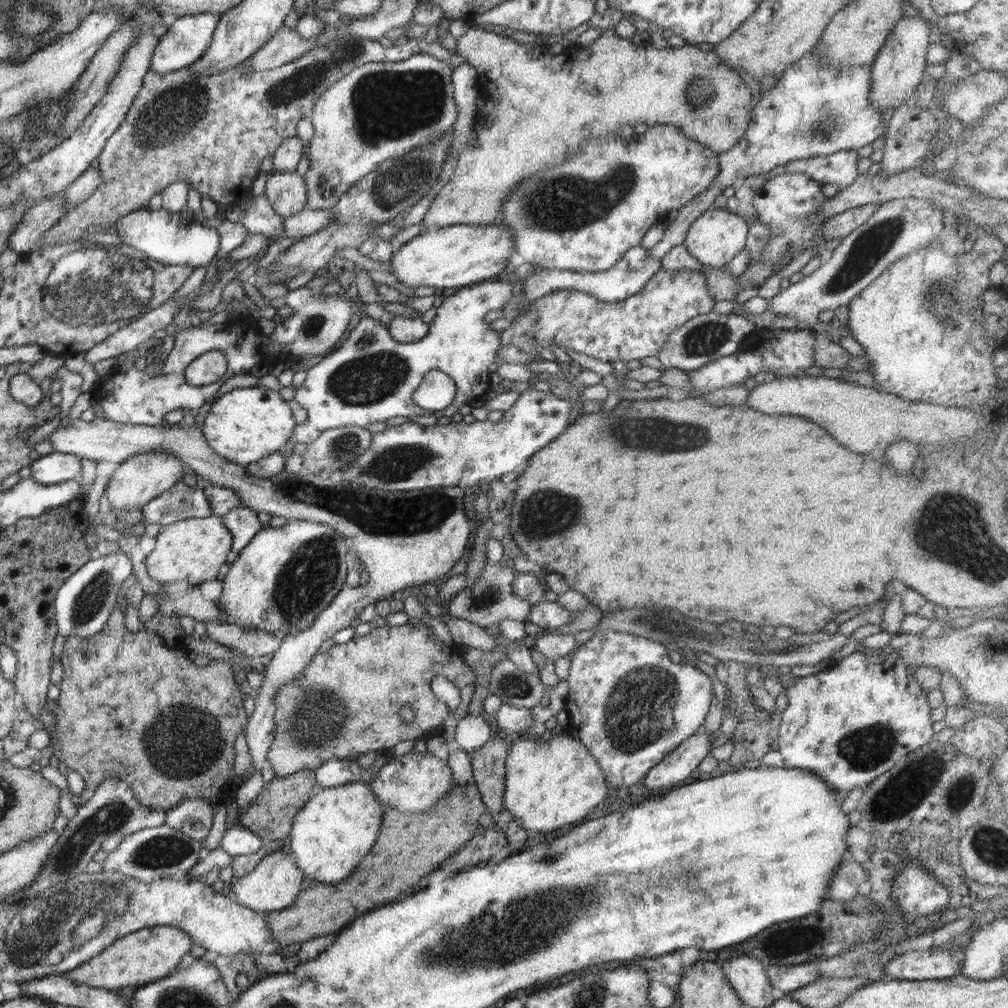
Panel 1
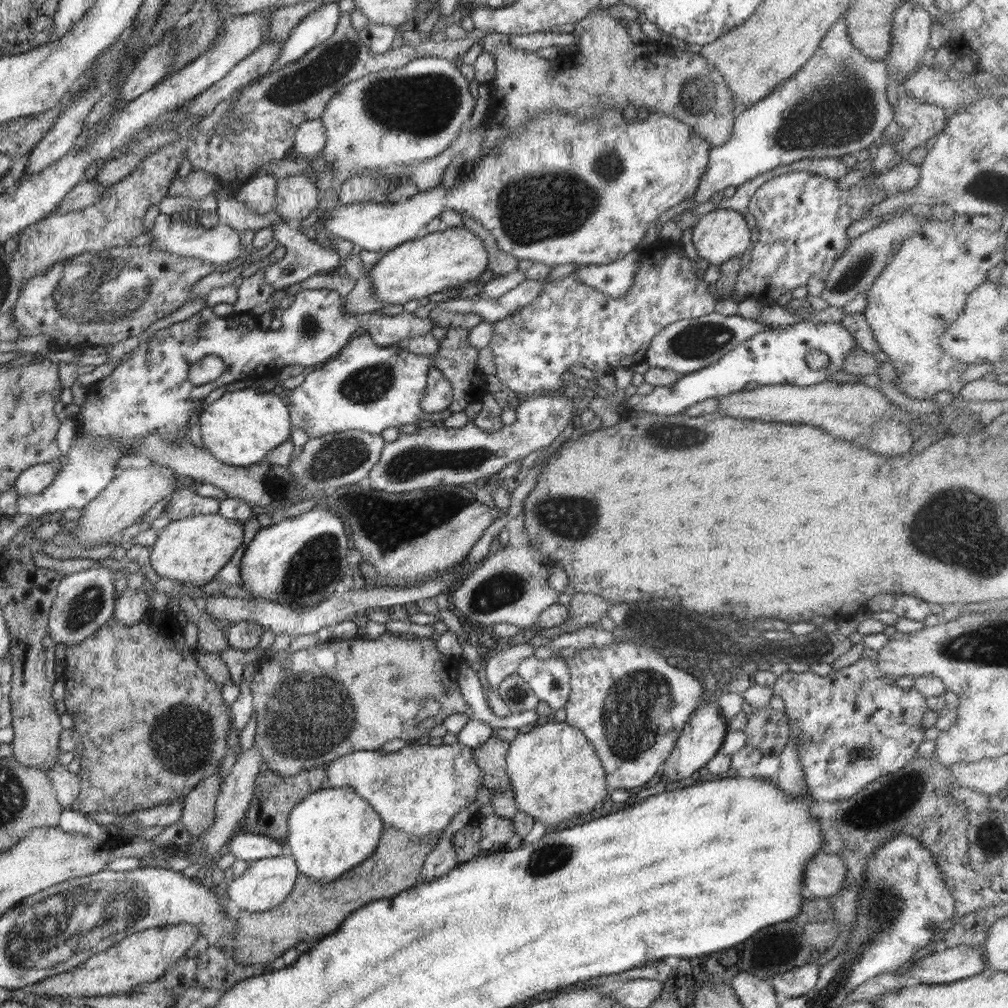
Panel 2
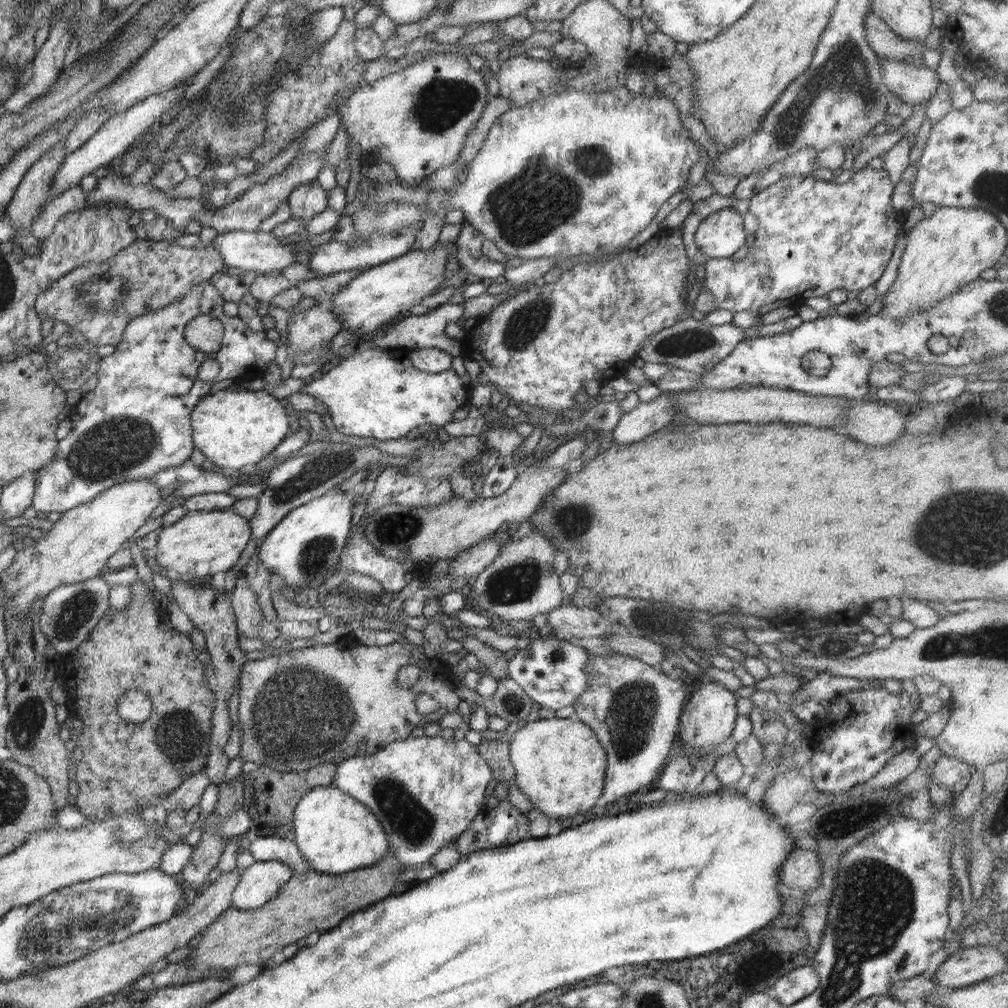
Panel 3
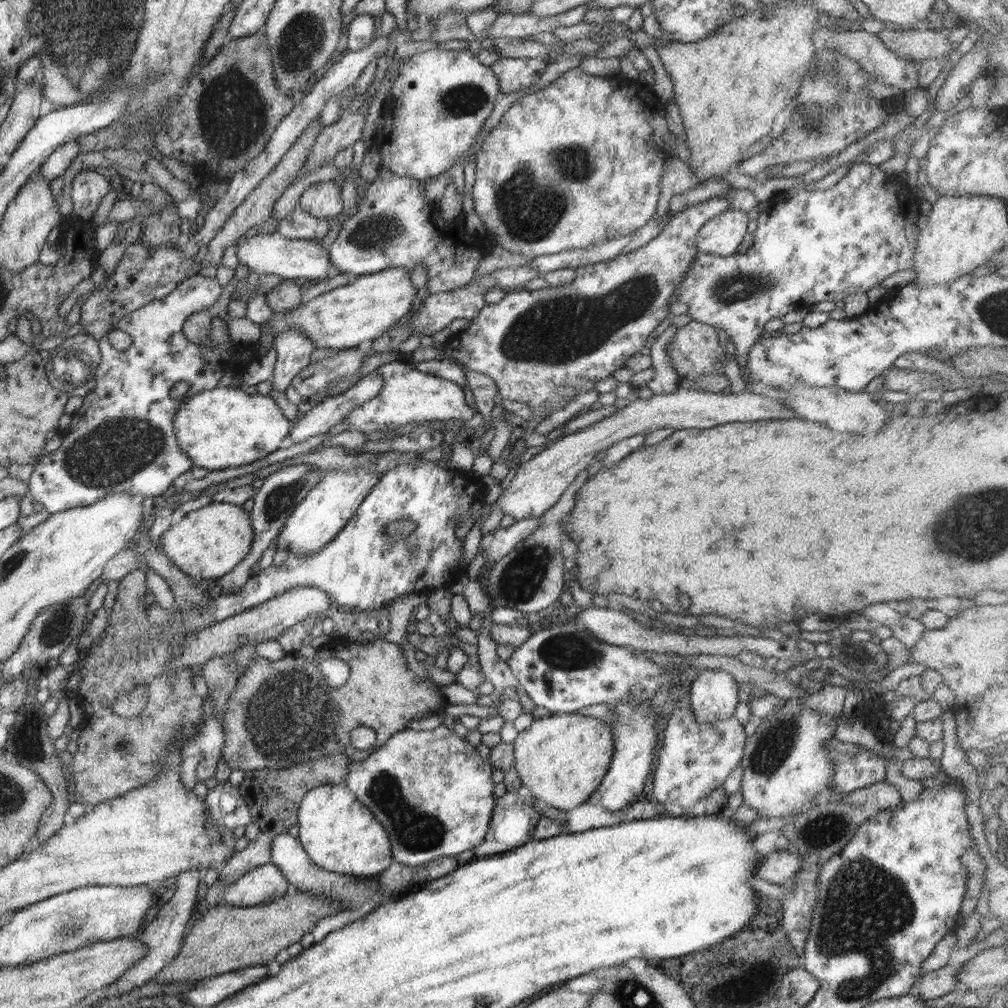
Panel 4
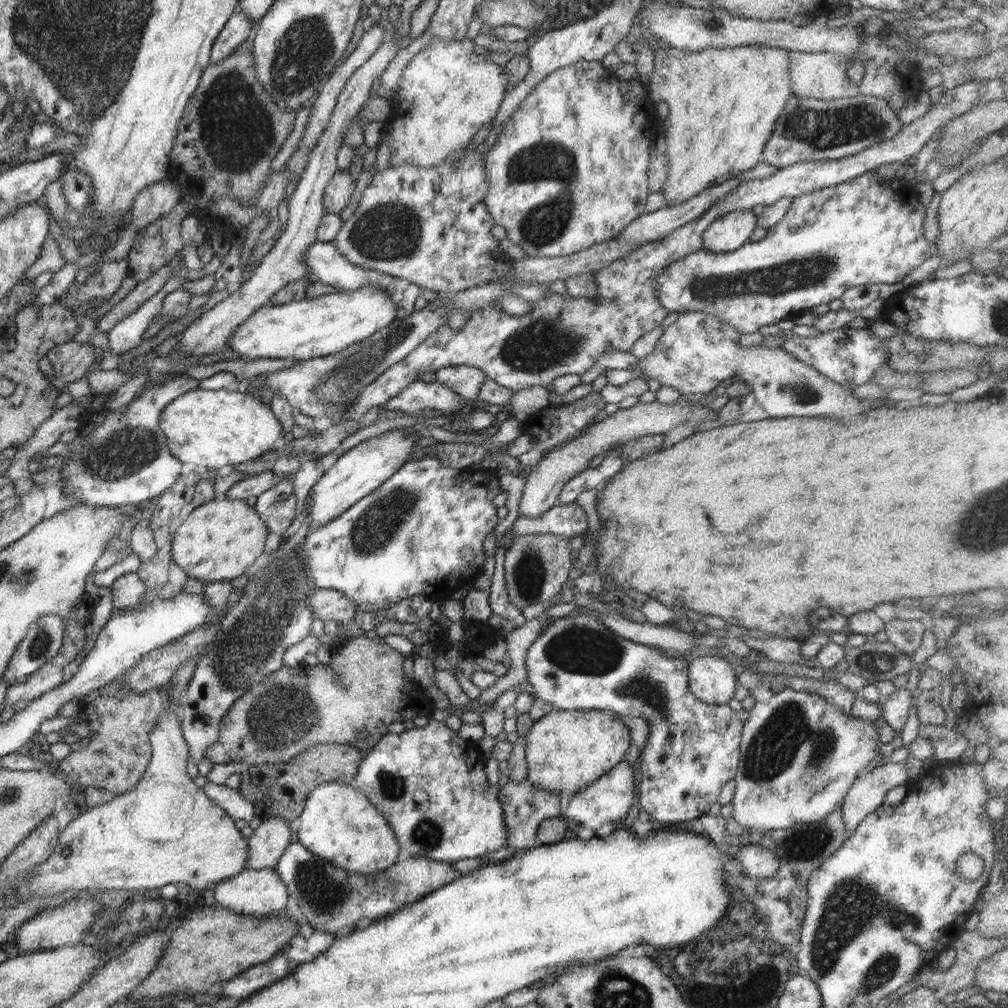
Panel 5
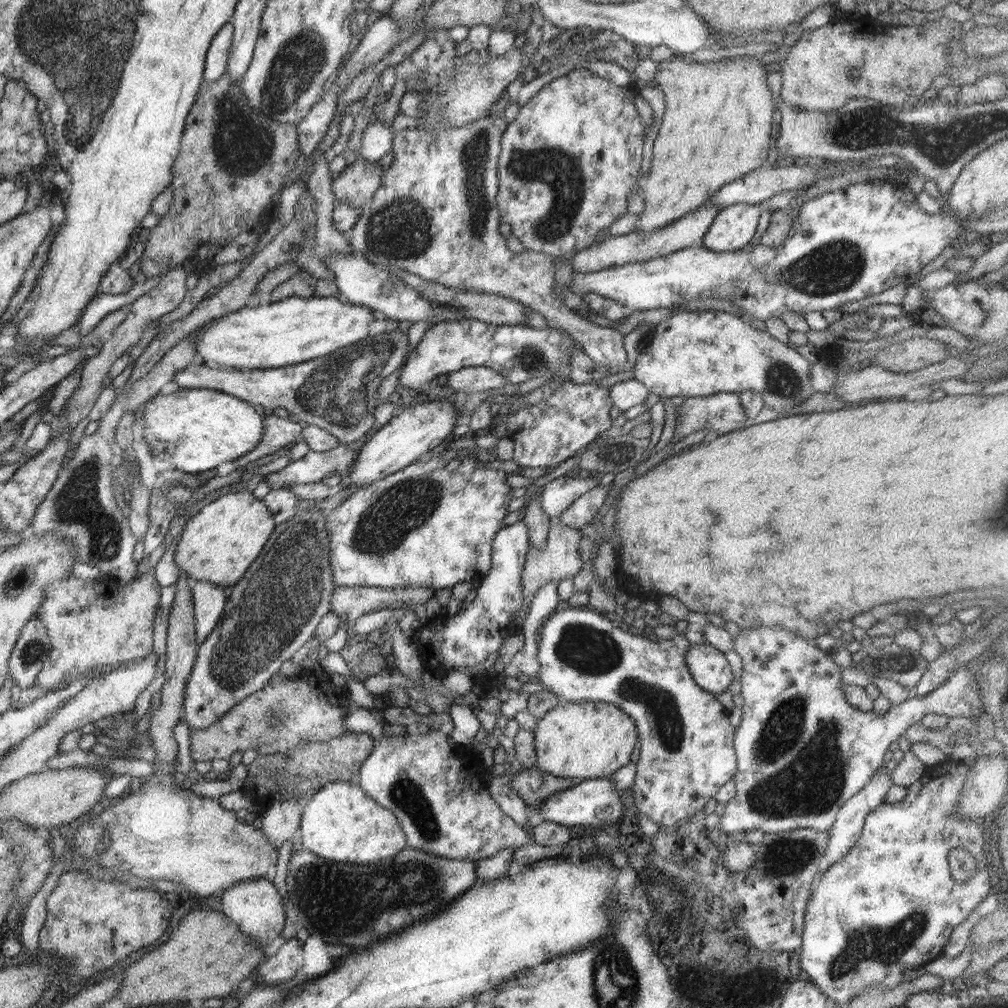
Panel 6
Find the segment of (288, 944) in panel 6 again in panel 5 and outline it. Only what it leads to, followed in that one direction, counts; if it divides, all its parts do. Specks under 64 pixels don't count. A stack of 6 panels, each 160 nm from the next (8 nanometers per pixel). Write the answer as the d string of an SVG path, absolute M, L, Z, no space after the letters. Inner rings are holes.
M284 949L276 953L269 961L251 966L240 976L230 982L222 982L219 994L222 998L243 998L253 995L256 991L281 981L292 970L288 966L288 959L283 955Z

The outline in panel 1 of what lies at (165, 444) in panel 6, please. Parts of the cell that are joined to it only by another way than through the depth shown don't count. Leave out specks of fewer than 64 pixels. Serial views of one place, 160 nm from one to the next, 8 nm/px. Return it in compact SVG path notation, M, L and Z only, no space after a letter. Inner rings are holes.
M256 384L233 389L218 398L204 418L202 432L217 455L246 468L250 463L284 448L296 425L288 401L278 391Z

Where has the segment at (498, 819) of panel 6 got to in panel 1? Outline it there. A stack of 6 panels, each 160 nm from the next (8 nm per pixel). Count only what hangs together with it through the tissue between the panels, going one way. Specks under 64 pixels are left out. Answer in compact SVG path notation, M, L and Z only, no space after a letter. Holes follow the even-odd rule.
M411 751L405 755L394 756L373 777L374 780L368 784L376 798L384 804L385 810L388 807L396 807L405 813L431 809L437 800L443 799L451 791L451 786L455 785L447 762L434 757L428 751L425 753L413 753ZM330 759L327 760L320 768L314 769L313 773L317 782L317 789L321 788L336 788L342 786L343 784L349 782L363 781L362 770L367 770L368 768L362 769L356 760L348 759Z

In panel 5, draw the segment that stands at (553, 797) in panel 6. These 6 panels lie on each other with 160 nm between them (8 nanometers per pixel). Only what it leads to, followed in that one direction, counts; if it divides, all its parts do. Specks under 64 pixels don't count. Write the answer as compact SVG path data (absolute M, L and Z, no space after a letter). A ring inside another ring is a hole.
M622 761L617 764L614 768L611 768L604 776L601 776L598 780L595 780L592 784L586 785L581 788L568 802L568 807L566 808L564 817L570 817L572 820L577 820L577 822L588 828L593 833L606 822L618 823L620 821L628 820L633 815L636 809L636 789L634 789L634 769L633 764L630 761Z

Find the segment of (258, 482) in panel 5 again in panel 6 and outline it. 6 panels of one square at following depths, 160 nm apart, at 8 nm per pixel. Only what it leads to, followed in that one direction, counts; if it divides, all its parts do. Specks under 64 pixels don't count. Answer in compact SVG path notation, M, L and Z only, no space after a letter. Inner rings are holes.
M354 442L340 443L328 452L309 451L305 456L294 460L281 470L265 475L264 482L268 482L271 489L295 484L310 484L320 482L324 477L337 472L346 478L351 464L355 461L360 444Z

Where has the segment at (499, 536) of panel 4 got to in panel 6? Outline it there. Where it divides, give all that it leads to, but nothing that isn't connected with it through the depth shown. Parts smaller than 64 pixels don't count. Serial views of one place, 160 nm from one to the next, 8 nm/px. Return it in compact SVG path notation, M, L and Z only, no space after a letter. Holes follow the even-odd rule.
M611 485L595 486L592 490L574 500L554 521L559 521L570 528L583 528L585 525L592 523L593 518L598 514L598 510L604 504L610 488Z

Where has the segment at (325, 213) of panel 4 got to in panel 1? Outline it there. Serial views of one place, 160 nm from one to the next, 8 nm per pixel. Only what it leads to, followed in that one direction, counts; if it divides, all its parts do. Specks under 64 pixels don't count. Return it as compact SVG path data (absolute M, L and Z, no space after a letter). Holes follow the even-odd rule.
M270 172L264 195L284 219L306 208L309 201L304 178L297 172Z

